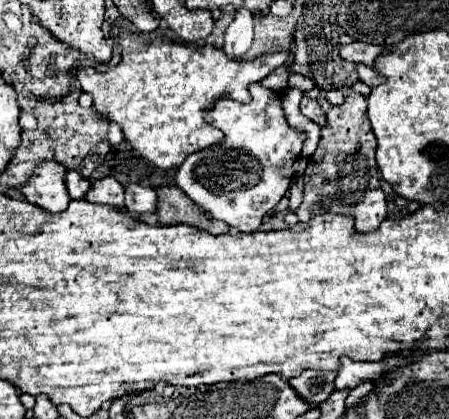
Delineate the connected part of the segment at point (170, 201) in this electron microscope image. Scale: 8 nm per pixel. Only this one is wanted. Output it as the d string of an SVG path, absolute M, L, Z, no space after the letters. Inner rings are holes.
M157 187L157 219L161 225L195 225L209 233L231 233L231 227L223 221L211 219L195 201L191 201L179 187Z

